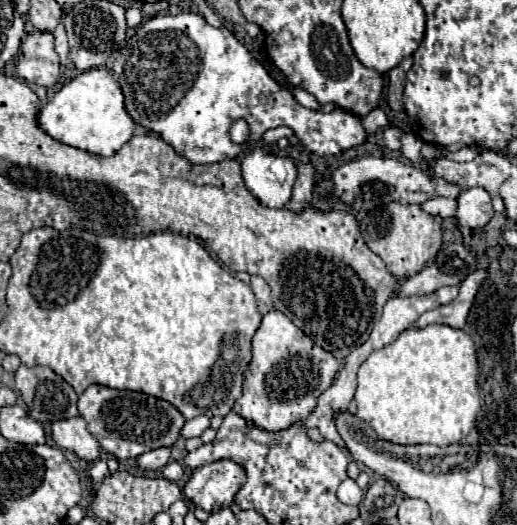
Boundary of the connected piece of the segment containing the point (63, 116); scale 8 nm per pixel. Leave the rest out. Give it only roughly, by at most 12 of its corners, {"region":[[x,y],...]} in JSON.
{"region":[[106,68],[64,84],[38,112],[54,140],[100,156],[134,136]]}

